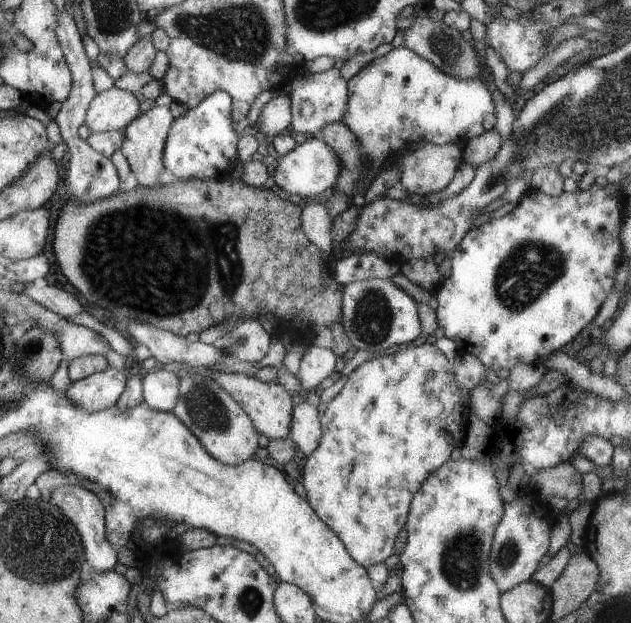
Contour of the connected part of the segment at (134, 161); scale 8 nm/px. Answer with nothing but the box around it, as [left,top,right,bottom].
[119,106,173,187]

